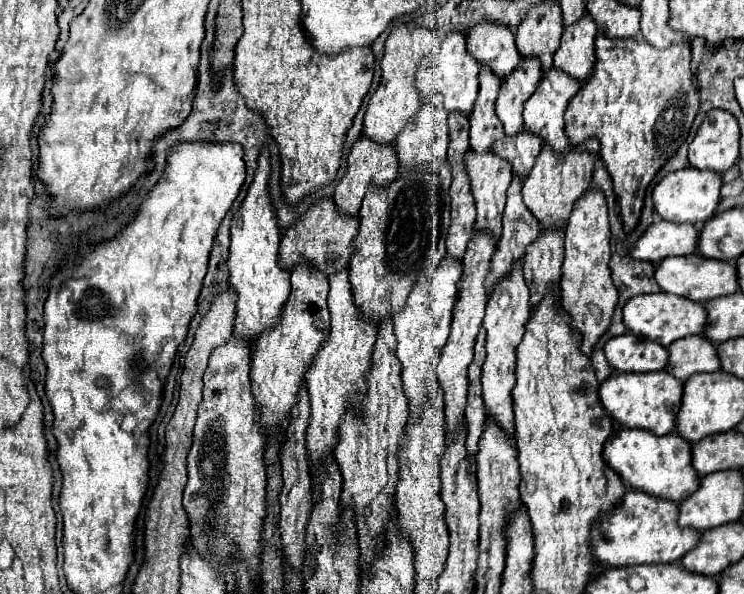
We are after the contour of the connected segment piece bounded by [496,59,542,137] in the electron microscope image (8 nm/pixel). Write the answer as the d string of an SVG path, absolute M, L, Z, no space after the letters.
M522 59L520 67L502 83L496 99L496 115L502 121L506 135L516 135L522 131L522 111L530 93L536 91L542 71L538 59Z

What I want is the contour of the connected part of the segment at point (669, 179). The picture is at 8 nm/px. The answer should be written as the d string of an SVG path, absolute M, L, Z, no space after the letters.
M684 167L680 171L668 173L652 193L654 199L654 209L656 213L674 223L698 223L702 225L714 215L714 209L720 201L720 187L722 187L722 177L716 171L698 171L696 167Z

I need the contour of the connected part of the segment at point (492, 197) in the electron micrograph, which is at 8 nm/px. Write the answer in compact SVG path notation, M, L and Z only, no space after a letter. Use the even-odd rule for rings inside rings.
M468 151L466 153L466 173L470 179L470 191L474 195L474 203L476 203L476 223L474 223L474 231L476 233L490 233L496 237L496 241L500 239L502 233L502 213L504 213L504 205L506 205L506 189L512 181L512 171L510 171L510 163L506 163L502 157L498 157L496 153L488 151L488 153L474 153Z

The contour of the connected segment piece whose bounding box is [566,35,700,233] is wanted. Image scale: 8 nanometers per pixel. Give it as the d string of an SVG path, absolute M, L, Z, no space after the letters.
M598 35L594 73L566 109L566 135L570 139L570 147L576 147L590 137L600 141L600 157L612 177L614 193L620 201L620 219L626 233L632 233L638 225L648 185L684 143L698 113L698 85L694 83L694 73L690 71L690 59L692 55L688 43L672 45L660 51L642 39L608 39L606 35Z

